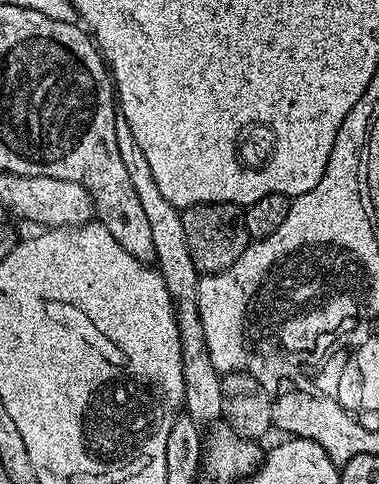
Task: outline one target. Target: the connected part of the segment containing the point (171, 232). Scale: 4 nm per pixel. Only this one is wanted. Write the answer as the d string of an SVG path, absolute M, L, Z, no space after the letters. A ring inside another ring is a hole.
M119 117L116 121L116 145L120 145L120 157L124 157L124 169L128 169L128 177L132 177L132 189L136 189L140 197L140 206L148 216L148 225L152 228L152 245L156 269L162 275L164 285L170 294L174 309L174 318L178 321L178 340L182 346L182 385L184 388L184 411L200 425L210 425L223 416L222 380L219 371L213 367L206 347L206 334L202 318L198 312L198 280L200 273L192 261L192 253L188 253L188 241L184 237L184 221L182 211L165 200L164 193L156 189L156 179L152 177L152 169L148 169L148 161L144 161L144 153L140 153L140 145L132 137L132 129L128 129L125 121Z

